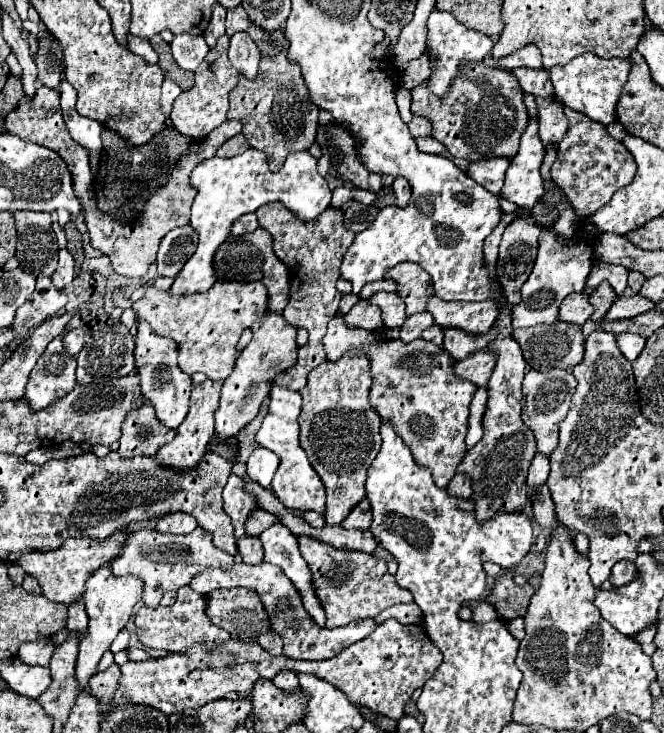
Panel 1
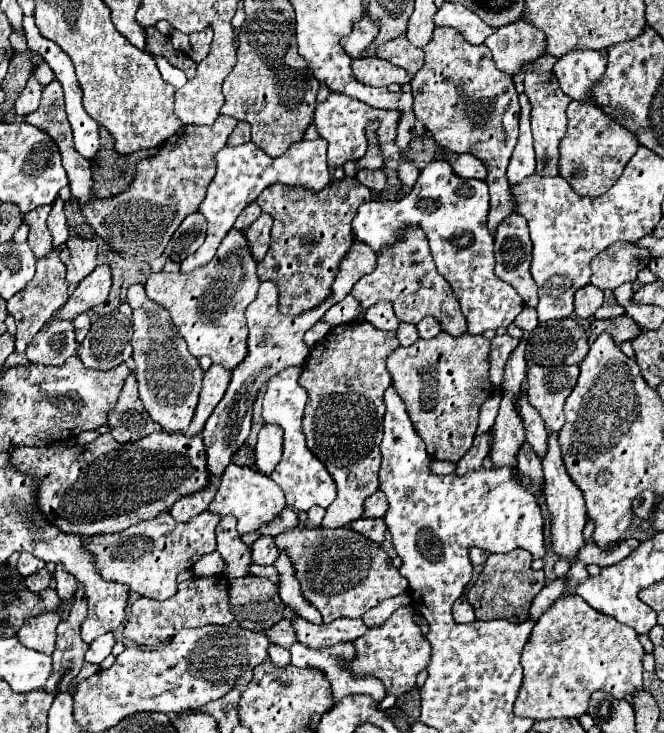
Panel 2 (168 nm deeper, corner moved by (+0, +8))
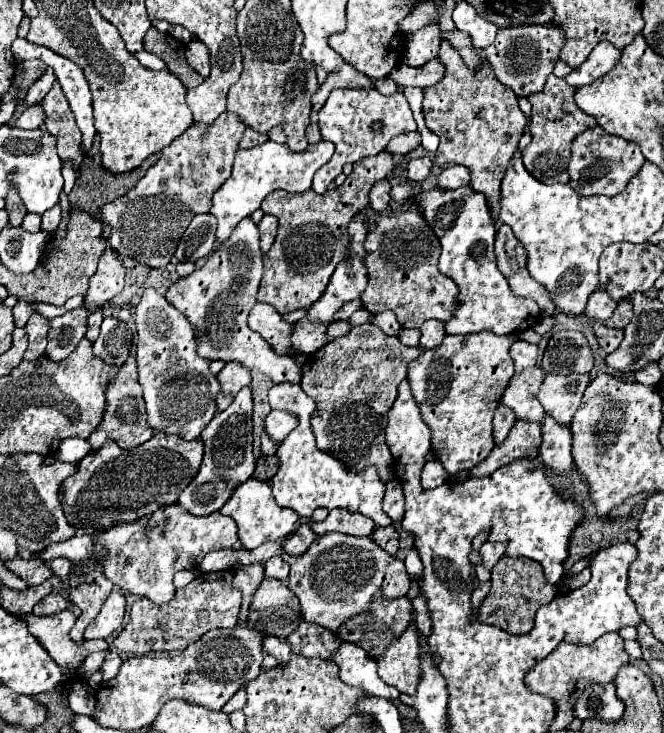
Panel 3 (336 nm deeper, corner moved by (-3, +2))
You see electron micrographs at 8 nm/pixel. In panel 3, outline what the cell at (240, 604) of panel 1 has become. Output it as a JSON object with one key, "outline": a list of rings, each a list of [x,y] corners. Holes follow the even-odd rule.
{"outline":[[[264,579],[252,599],[248,625],[262,635],[288,637],[302,621],[298,597],[278,579]]]}

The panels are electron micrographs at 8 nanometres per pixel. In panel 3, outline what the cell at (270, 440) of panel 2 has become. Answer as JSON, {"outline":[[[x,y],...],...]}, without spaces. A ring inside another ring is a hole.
{"outline":[[[270,411],[266,417],[266,433],[276,443],[282,443],[296,425],[298,419],[286,411]]]}

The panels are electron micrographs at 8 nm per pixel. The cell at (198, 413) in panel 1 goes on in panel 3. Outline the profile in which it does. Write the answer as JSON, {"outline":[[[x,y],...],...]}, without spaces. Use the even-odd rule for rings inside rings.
{"outline":[[[226,363],[224,369],[216,375],[216,379],[220,383],[220,395],[216,397],[218,411],[224,411],[234,401],[236,393],[244,385],[250,385],[250,381],[252,381],[250,371],[242,365],[234,365],[234,363]]]}

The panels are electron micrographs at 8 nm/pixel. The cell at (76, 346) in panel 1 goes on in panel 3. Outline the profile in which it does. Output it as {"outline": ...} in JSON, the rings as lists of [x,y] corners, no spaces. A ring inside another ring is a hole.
{"outline":[[[98,309],[98,311],[92,311],[92,313],[88,315],[88,331],[86,331],[86,339],[88,339],[88,341],[92,341],[92,343],[94,343],[94,339],[98,337],[102,319],[104,319],[104,315],[102,315],[102,311],[100,311],[100,309]]]}

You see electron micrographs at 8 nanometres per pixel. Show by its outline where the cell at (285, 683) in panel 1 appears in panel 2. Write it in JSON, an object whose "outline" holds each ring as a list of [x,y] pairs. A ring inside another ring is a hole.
{"outline":[[[271,645],[269,647],[269,659],[277,665],[277,667],[285,667],[289,665],[289,649],[283,649],[283,647],[277,647],[277,645]]]}

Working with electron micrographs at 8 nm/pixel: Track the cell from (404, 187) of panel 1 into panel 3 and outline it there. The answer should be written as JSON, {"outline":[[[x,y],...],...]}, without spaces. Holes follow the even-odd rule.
{"outline":[[[428,157],[410,159],[408,165],[406,165],[406,169],[408,169],[408,175],[406,175],[406,177],[408,177],[410,181],[414,181],[414,183],[422,183],[422,181],[428,177],[430,169],[432,169],[432,161],[430,161]]]}

